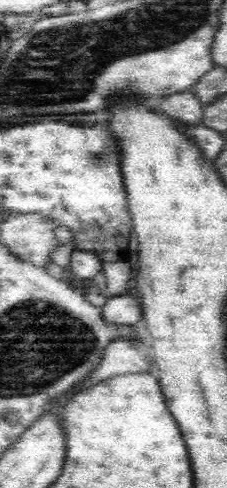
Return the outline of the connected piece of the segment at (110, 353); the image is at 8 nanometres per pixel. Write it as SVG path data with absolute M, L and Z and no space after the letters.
M114 341L106 348L105 358L101 361L101 365L84 380L83 386L90 387L92 383L98 383L113 375L151 370L151 359L145 355L144 351L134 350L134 346L130 346L128 342Z

